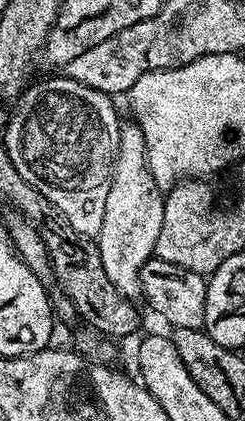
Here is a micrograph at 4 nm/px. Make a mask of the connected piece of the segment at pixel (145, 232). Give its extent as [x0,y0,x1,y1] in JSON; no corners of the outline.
[97,120,165,300]

